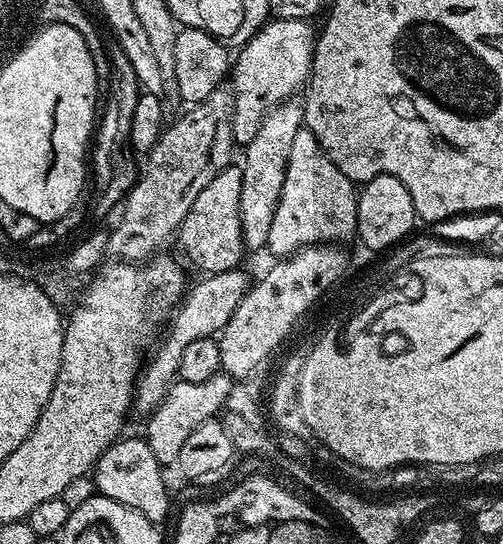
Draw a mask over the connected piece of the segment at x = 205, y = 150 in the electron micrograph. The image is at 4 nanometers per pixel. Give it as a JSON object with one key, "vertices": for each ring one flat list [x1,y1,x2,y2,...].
{"vertices":[[222,84,211,92,211,96,192,103,166,125,155,148,144,159,137,183,125,197,117,227,109,234,108,253,113,254,114,259,134,264,148,263,164,247,161,245,180,231,199,192,203,192,203,188,207,188,207,184,234,161,232,119,233,91]]}

